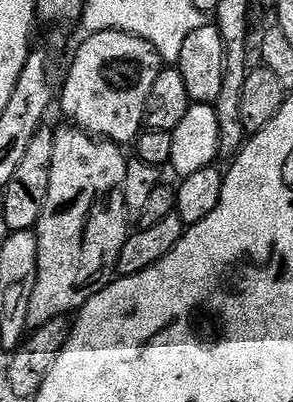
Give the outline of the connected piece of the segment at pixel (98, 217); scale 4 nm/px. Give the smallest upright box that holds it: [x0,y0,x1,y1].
[27,125,128,329]

